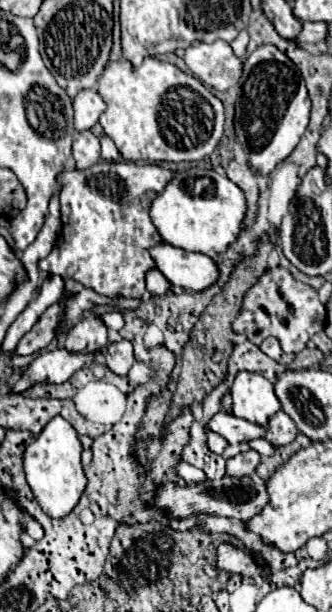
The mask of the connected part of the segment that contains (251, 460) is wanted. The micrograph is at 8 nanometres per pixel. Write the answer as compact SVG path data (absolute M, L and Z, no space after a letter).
M255 450L237 454L235 458L227 460L227 476L237 476L237 478L251 476L255 472L257 464L259 464L259 454Z

